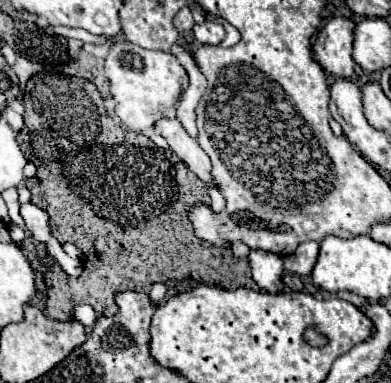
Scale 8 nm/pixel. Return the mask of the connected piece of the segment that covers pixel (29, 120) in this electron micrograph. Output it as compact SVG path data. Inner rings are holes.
M43 73L43 75L33 75L27 83L25 89L25 97L23 97L23 105L25 105L25 129L17 135L17 141L21 145L23 155L33 161L37 165L37 177L39 177L39 185L35 185L31 189L31 201L39 207L45 207L45 211L51 217L51 231L55 235L55 239L59 243L75 243L81 253L83 253L83 273L81 277L69 277L65 271L61 271L59 263L55 261L55 257L51 257L45 249L43 243L37 243L37 261L43 267L43 275L45 275L45 283L47 283L47 301L45 301L45 315L53 317L53 319L61 319L67 321L69 315L73 313L75 305L81 303L89 303L97 315L115 315L117 305L115 305L115 291L123 291L123 289L133 289L133 291L143 291L149 293L151 285L161 281L165 283L167 279L189 279L189 281L197 281L197 283L205 283L205 285L213 285L213 287L223 287L223 289L237 289L237 287L249 287L249 289L259 289L257 283L251 279L251 267L249 267L249 259L247 257L235 257L229 245L211 245L209 241L201 241L195 233L193 233L193 225L189 225L189 209L193 209L193 203L205 203L209 205L209 193L207 187L203 185L203 181L199 181L189 169L187 165L171 151L171 149L161 149L157 147L153 141L149 141L145 135L127 131L125 127L113 123L107 117L107 111L103 107L103 97L97 91L97 87L93 83L89 83L87 79L81 77L69 77L69 75L59 75L59 73Z

